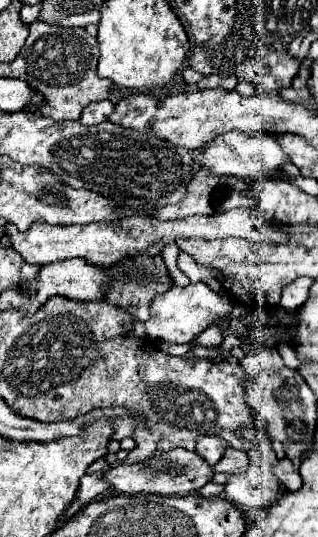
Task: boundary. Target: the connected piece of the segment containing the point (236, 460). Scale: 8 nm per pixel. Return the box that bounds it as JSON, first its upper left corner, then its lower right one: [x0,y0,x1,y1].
[213,446,249,474]

